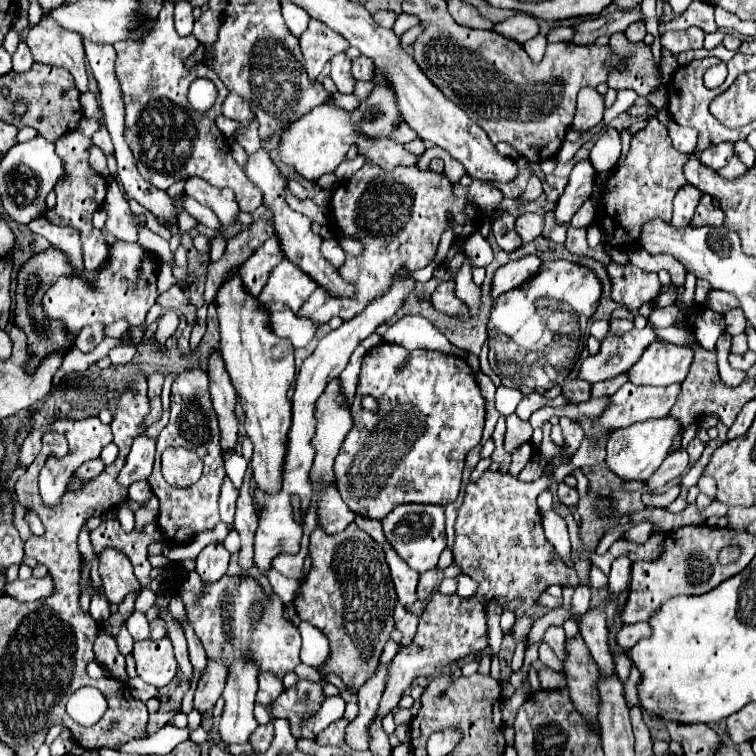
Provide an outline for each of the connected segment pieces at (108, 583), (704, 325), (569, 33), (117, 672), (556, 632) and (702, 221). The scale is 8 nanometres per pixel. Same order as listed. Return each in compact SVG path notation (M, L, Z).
M118 548L102 550L100 576L104 580L106 598L114 604L120 604L128 592L140 590L140 584L134 576L134 568L132 568L128 556Z
M710 308L702 309L695 320L695 336L697 342L705 349L712 351L716 342L725 329L722 315Z
M560 26L553 28L546 36L548 43L570 42L574 35L572 27Z
M102 632L102 636L96 640L94 644L94 652L96 652L96 660L100 660L112 674L112 678L120 680L120 682L128 682L128 674L126 674L126 664L124 664L124 656L120 654L114 638L108 632Z
M550 626L550 628L546 630L546 634L544 634L542 640L550 644L550 648L554 650L554 654L556 654L562 662L566 662L568 652L566 652L566 634L564 634L564 628L560 628L560 626Z
M700 202L696 206L696 212L690 220L690 226L722 226L726 214L720 212L720 206L714 206L712 202Z

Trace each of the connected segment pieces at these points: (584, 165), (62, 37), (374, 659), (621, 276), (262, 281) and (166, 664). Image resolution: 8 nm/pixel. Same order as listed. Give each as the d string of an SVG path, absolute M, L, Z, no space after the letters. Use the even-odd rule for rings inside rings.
M580 160L574 166L574 170L568 178L568 186L566 186L564 194L558 198L556 208L554 208L558 224L566 224L574 216L574 212L592 196L596 176L598 176L598 172L594 170L590 160Z
M42 18L30 28L26 44L36 62L66 68L74 76L76 88L80 92L88 90L86 54L82 36L78 32L62 30L54 20Z
M352 522L348 530L332 536L316 528L310 534L310 558L312 568L294 600L296 612L328 636L330 656L318 672L322 676L336 674L350 690L358 692L376 672L382 650L396 628L392 614L398 596L382 546ZM348 542L352 542L352 546L348 546Z
M608 264L608 274L612 280L612 300L624 304L628 310L638 310L642 304L650 304L656 294L660 294L662 284L658 274L644 272L634 264Z
M272 236L270 240L266 240L266 244L262 244L254 252L254 256L250 256L250 260L246 260L240 272L242 272L242 282L246 284L246 288L250 288L250 294L258 296L262 292L262 288L270 278L270 272L282 260L284 260L284 254L282 254L278 236Z
M168 638L142 640L134 644L134 660L138 676L156 688L164 688L176 676L176 660Z

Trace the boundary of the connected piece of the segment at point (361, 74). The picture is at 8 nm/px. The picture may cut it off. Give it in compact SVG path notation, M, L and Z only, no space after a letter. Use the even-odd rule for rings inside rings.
M358 56L352 60L352 74L356 80L372 80L374 64L368 56Z

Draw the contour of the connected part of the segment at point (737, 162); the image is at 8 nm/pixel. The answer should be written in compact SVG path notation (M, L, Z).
M734 156L734 158L730 160L730 164L726 164L726 168L718 170L718 174L720 174L722 178L726 178L726 180L736 180L736 178L740 178L740 176L746 174L746 172L748 172L748 168L744 166L744 162L742 162L738 156Z

